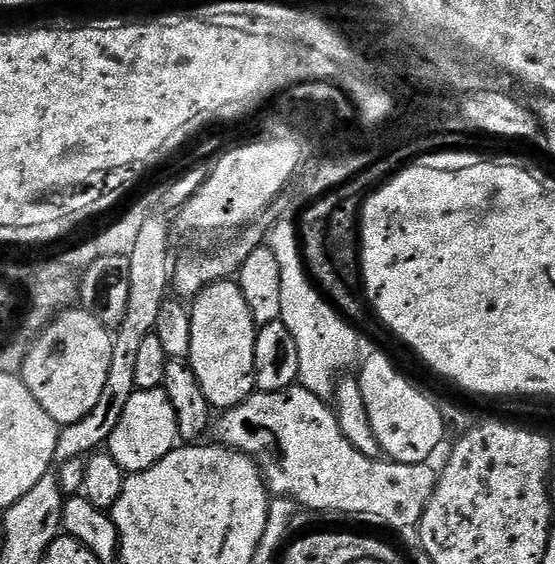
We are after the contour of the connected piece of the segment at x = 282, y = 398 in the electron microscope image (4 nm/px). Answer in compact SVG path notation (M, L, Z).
M298 383L275 393L255 391L247 401L241 401L234 409L225 410L219 417L222 418L216 421L217 440L252 458L262 473L267 490L274 497L288 497L301 508L303 505L306 509L323 509L326 513L359 513L362 517L375 517L391 525L408 544L419 544L418 524L422 522L422 513L438 485L438 473L433 464L405 465L399 461L360 455L360 451L344 439L344 431L340 431L333 408Z

